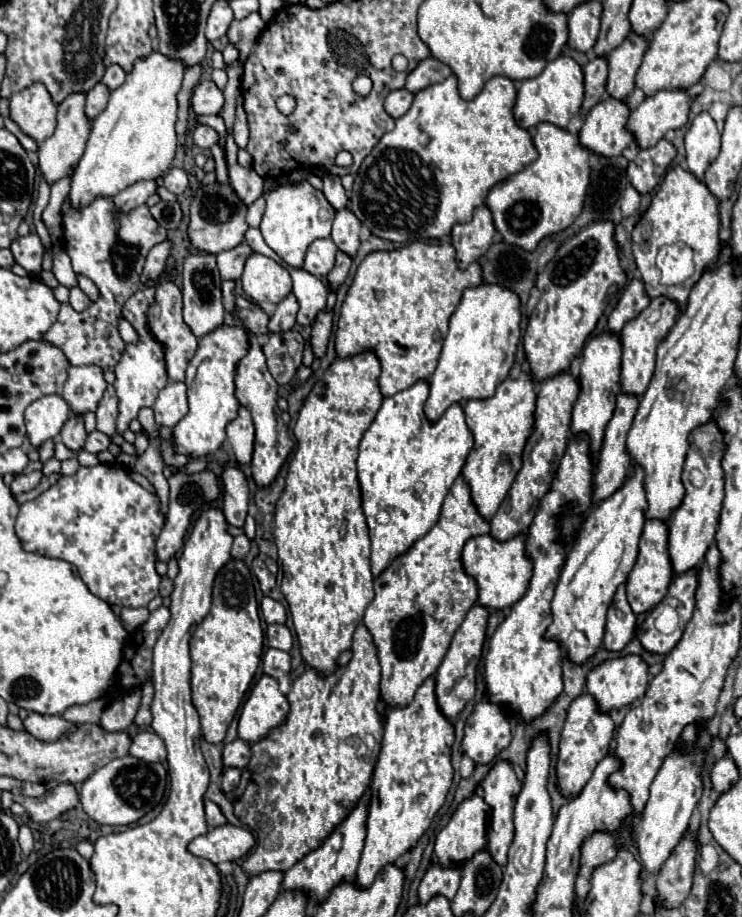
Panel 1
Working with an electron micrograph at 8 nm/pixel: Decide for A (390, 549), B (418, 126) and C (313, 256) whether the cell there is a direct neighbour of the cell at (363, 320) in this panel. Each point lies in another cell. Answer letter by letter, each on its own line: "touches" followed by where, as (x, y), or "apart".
A: touches (406, 388)
B: touches (428, 240)
C: apart

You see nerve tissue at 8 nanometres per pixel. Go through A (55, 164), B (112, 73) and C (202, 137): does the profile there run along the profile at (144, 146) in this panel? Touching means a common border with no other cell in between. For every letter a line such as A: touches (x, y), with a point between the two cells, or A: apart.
A: touches (84, 149)
B: touches (121, 84)
C: apart

